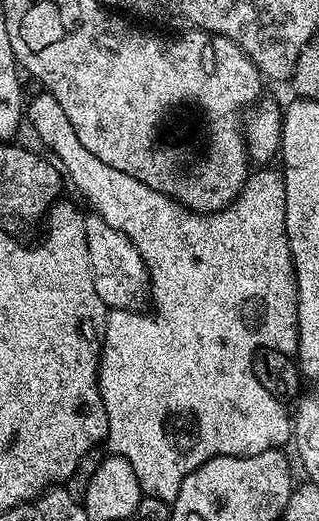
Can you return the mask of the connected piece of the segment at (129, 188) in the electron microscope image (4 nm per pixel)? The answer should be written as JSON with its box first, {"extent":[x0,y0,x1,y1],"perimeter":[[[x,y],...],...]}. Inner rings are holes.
{"extent":[27,91,297,503],"perimeter":[[[44,91],[38,93],[38,97],[34,101],[32,98],[27,105],[28,124],[29,121],[33,124],[38,139],[50,149],[48,152],[59,162],[64,176],[68,180],[70,177],[73,180],[74,187],[85,196],[85,201],[89,204],[88,208],[92,212],[98,213],[103,219],[103,223],[107,223],[107,227],[115,227],[115,231],[127,235],[127,239],[133,241],[133,246],[139,251],[143,263],[149,269],[150,294],[155,292],[155,261],[179,261],[177,267],[183,267],[183,265],[191,267],[191,305],[189,305],[189,297],[185,297],[181,293],[171,293],[165,299],[161,299],[159,308],[155,310],[155,318],[141,313],[145,311],[126,311],[123,309],[112,310],[105,318],[105,339],[101,346],[101,361],[97,364],[97,389],[101,393],[103,407],[107,411],[105,441],[108,442],[108,445],[110,444],[108,452],[114,457],[122,457],[131,465],[131,471],[135,471],[135,479],[141,484],[142,494],[158,497],[160,501],[171,503],[179,495],[179,487],[183,483],[183,479],[188,474],[193,473],[203,462],[209,461],[213,457],[246,457],[247,455],[259,455],[268,449],[288,446],[291,439],[286,437],[285,433],[281,433],[281,437],[277,437],[277,425],[285,425],[285,421],[265,421],[265,409],[241,409],[241,381],[249,381],[249,371],[253,368],[253,360],[249,357],[249,349],[278,349],[290,355],[297,352],[297,276],[293,270],[293,256],[289,250],[287,231],[285,230],[287,199],[285,198],[284,176],[278,170],[276,173],[273,167],[258,168],[256,171],[250,172],[249,178],[245,181],[245,186],[226,209],[220,209],[218,213],[194,213],[192,209],[186,209],[185,206],[180,205],[173,198],[139,183],[139,179],[135,179],[123,171],[115,171],[115,167],[107,167],[107,163],[103,163],[103,159],[95,159],[95,155],[91,155],[91,151],[87,151],[87,147],[83,147],[83,143],[79,143],[79,137],[75,135],[75,129],[71,127],[71,121],[67,119],[63,107],[59,107],[55,95]],[[187,363],[203,363],[203,403],[197,397],[193,397],[193,391],[191,391],[193,387],[191,385],[187,385],[187,391],[185,391],[185,381],[187,383],[191,381],[189,377],[185,379]],[[201,405],[203,405],[203,445],[201,445],[201,449],[199,449],[199,445],[191,445],[187,449],[188,452],[183,455],[173,446],[172,439],[165,434],[165,420],[172,413],[182,413],[183,415],[188,413],[190,409],[201,409]],[[233,409],[241,409],[241,413],[245,413],[245,421],[229,421],[229,417],[233,417]],[[237,425],[249,425],[249,429],[241,429],[241,433],[237,433]]]}

